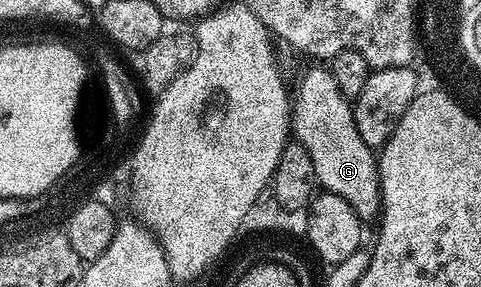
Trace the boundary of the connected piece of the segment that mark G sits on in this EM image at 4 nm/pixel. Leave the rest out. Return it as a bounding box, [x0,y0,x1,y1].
[291,68,381,223]

